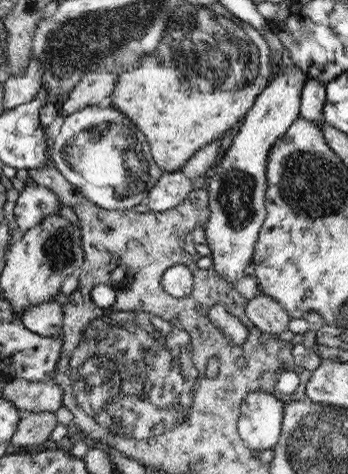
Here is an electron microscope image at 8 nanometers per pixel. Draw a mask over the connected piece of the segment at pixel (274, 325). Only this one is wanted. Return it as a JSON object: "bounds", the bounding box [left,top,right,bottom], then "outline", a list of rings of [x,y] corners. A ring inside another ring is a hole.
{"bounds":[245,293,292,335],"outline":[[[262,293],[248,300],[245,315],[260,332],[266,335],[286,332],[292,319],[278,300]]]}

